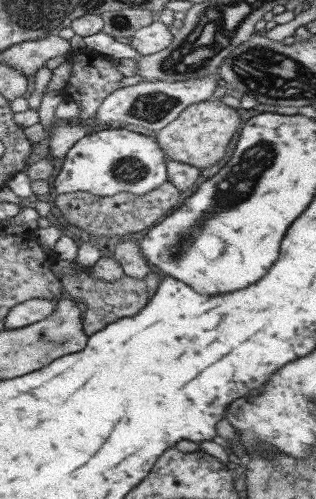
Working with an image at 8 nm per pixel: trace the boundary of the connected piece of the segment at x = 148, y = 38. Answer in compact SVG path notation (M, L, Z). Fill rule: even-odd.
M158 19L148 26L135 30L130 36L130 45L138 54L152 55L164 50L172 42L173 30L170 26L162 24Z

